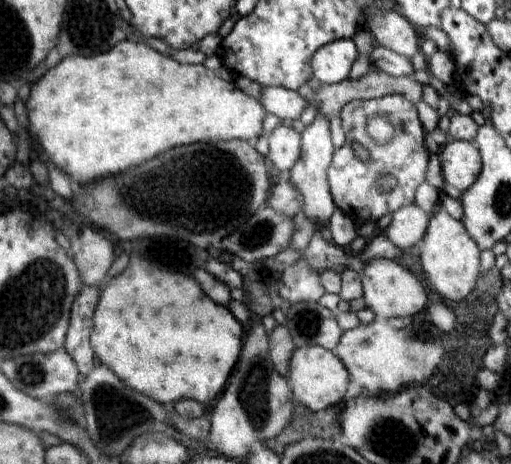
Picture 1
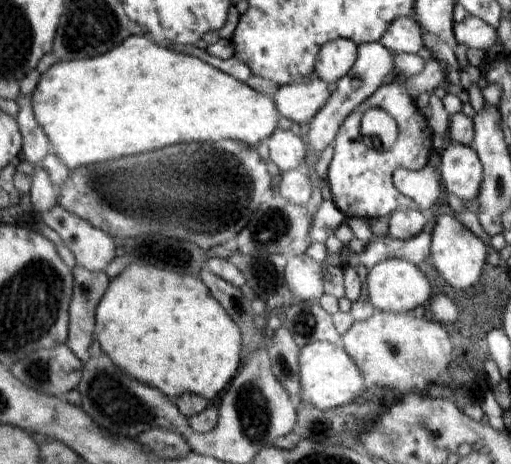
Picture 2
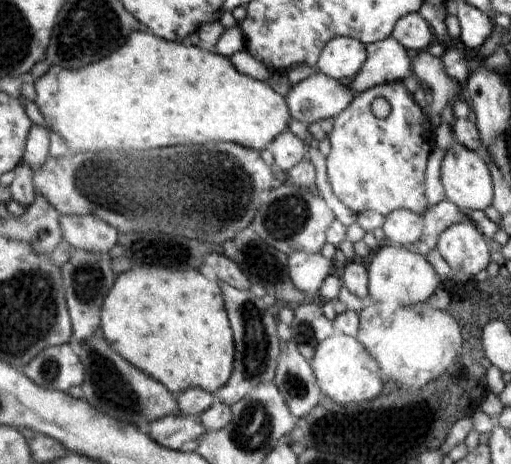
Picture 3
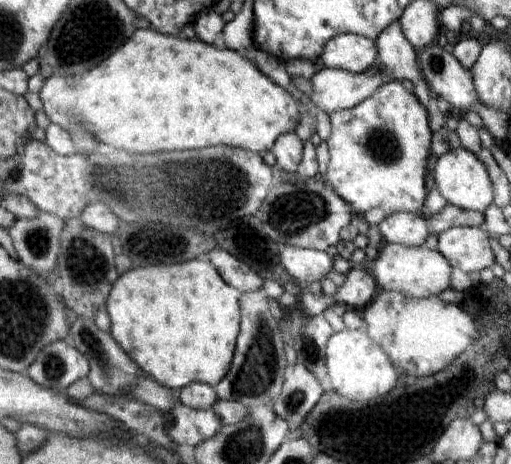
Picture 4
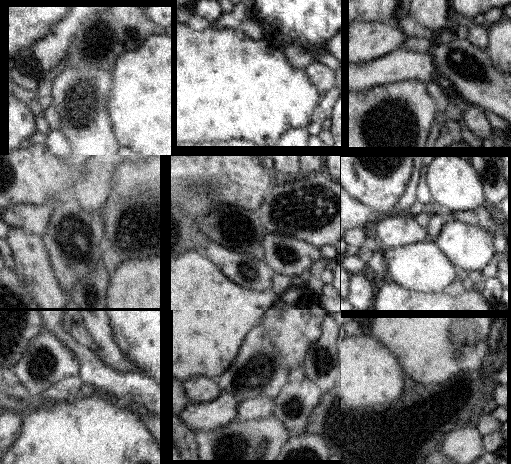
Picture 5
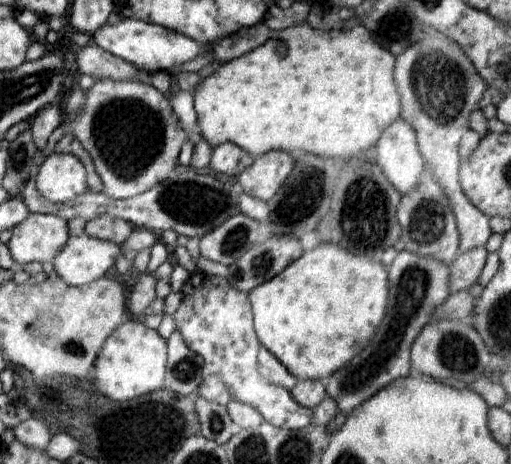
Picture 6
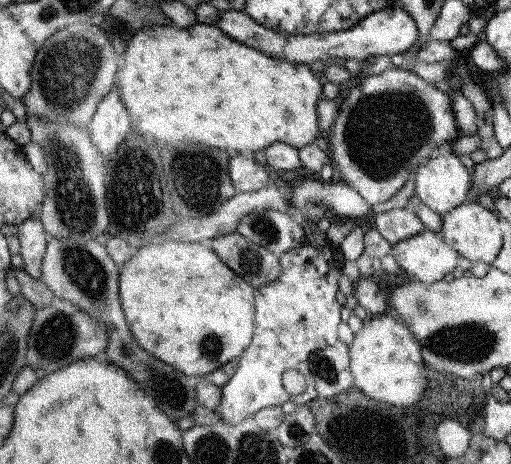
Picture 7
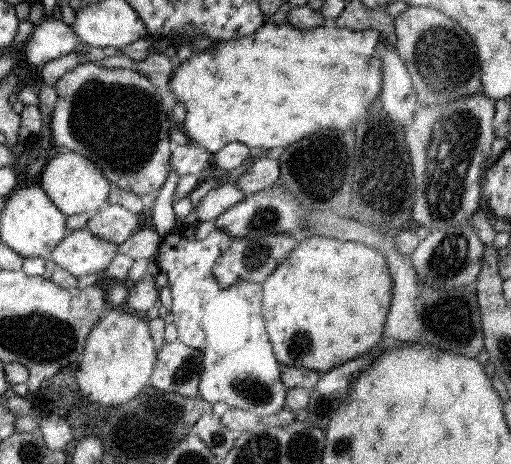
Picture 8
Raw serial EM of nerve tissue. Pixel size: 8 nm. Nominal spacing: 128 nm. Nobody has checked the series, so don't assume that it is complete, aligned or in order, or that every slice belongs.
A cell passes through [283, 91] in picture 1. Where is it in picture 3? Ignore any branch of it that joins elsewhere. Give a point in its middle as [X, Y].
[318, 98]

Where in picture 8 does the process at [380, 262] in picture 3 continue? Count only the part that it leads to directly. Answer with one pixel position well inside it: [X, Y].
[80, 254]

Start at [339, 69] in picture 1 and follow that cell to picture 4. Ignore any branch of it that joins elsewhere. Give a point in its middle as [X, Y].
[351, 53]

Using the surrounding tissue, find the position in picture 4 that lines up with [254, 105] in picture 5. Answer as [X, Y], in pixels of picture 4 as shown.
[248, 114]

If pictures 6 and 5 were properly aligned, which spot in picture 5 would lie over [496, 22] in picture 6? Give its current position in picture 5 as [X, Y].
[23, 29]

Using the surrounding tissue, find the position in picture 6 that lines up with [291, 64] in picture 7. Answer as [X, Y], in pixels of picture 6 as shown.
[219, 64]

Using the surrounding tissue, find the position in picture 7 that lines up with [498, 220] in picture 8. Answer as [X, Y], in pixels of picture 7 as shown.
[12, 220]

